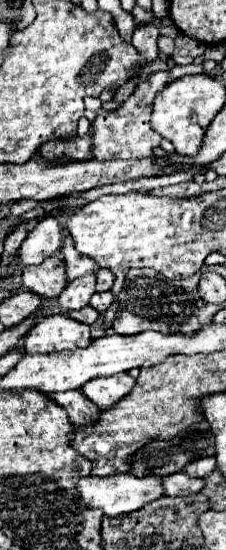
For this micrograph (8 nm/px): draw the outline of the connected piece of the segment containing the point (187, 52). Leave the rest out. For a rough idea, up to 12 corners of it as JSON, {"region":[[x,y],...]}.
{"region":[[187,35],[175,39],[171,57],[177,65],[189,65],[203,55],[207,45]]}

